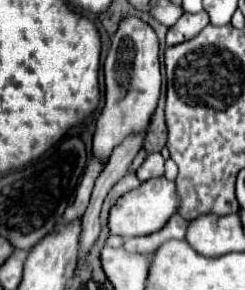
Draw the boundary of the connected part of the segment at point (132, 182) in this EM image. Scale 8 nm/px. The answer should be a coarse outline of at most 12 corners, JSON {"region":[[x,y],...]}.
{"region":[[134,171],[126,173],[106,195],[102,207],[102,225],[106,225],[108,207],[120,195],[140,185]]}

